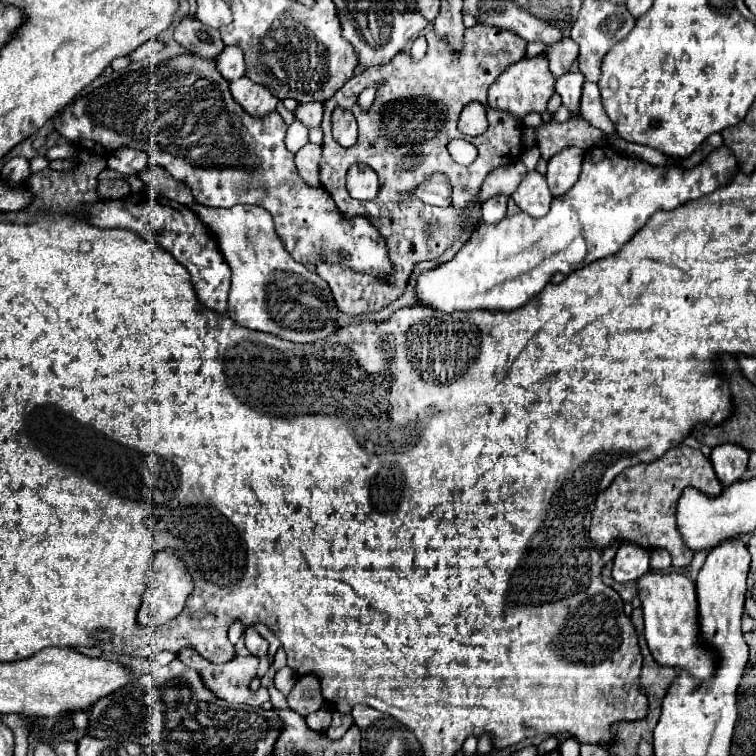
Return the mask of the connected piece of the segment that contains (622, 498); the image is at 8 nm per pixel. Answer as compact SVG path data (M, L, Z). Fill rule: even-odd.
M684 443L664 453L664 457L650 461L648 465L640 463L624 469L624 473L618 475L612 485L604 489L596 499L596 509L592 511L590 523L590 539L602 549L620 541L640 545L646 551L666 549L672 555L674 567L686 567L694 553L680 539L674 517L676 501L684 487L696 487L712 497L722 493L722 485L712 469L710 459L706 459L702 451Z

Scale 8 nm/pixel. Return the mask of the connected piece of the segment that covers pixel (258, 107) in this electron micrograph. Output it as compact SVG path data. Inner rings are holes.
M240 77L230 83L232 97L252 115L252 117L264 117L272 113L278 105L278 97L272 95L264 85L256 85L248 77Z

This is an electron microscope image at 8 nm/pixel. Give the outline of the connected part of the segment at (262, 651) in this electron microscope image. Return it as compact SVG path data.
M252 627L246 629L244 633L244 641L246 641L246 647L248 651L254 655L254 657L262 657L268 653L268 641L264 637L260 637Z

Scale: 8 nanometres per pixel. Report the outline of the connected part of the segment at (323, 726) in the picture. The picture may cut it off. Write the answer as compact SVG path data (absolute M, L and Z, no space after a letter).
M320 709L316 713L310 713L310 727L314 731L322 731L324 733L328 729L328 725L330 725L330 719L332 719L332 715L328 711Z

